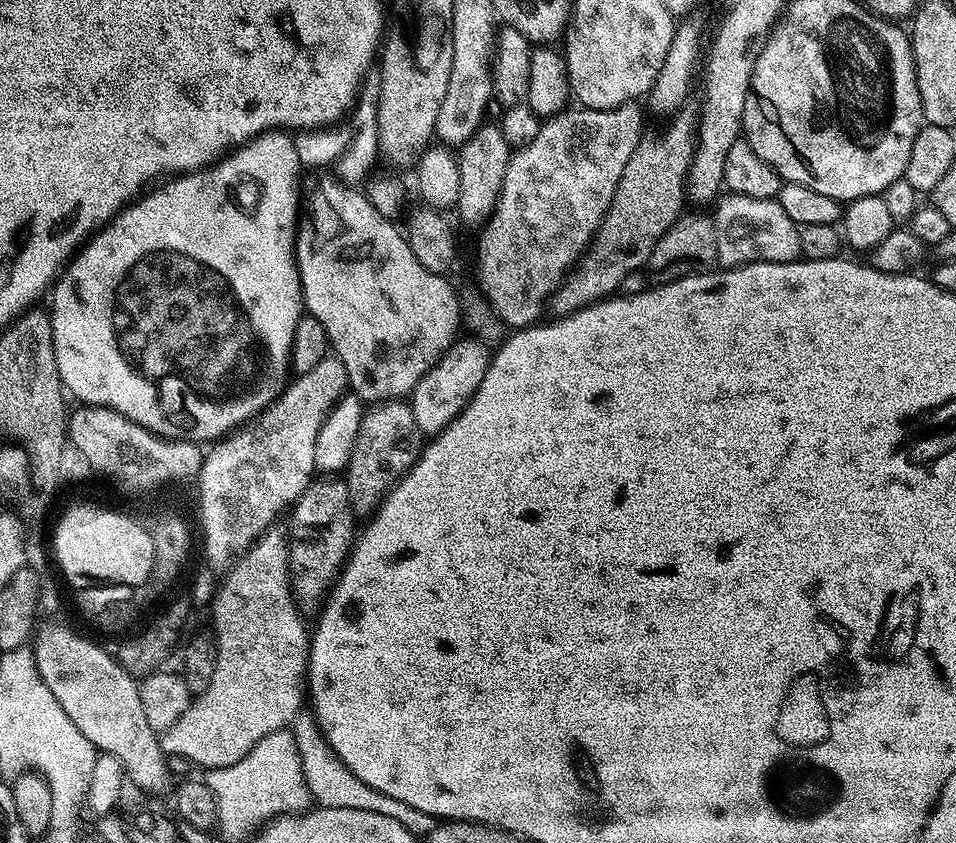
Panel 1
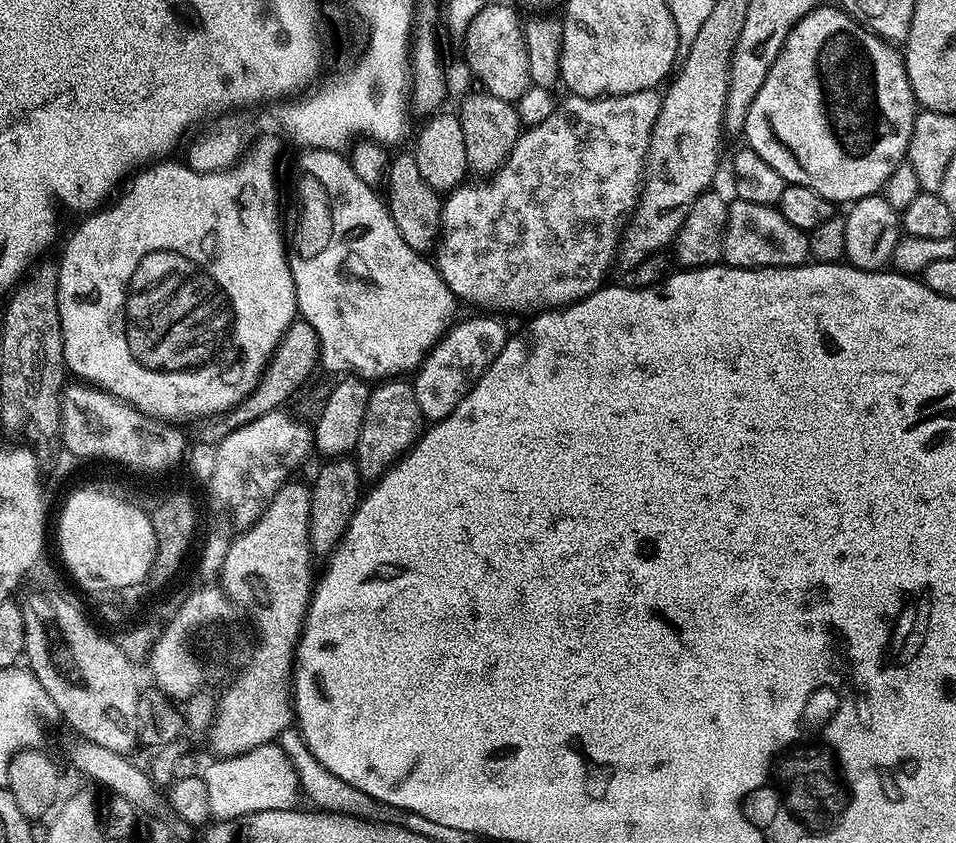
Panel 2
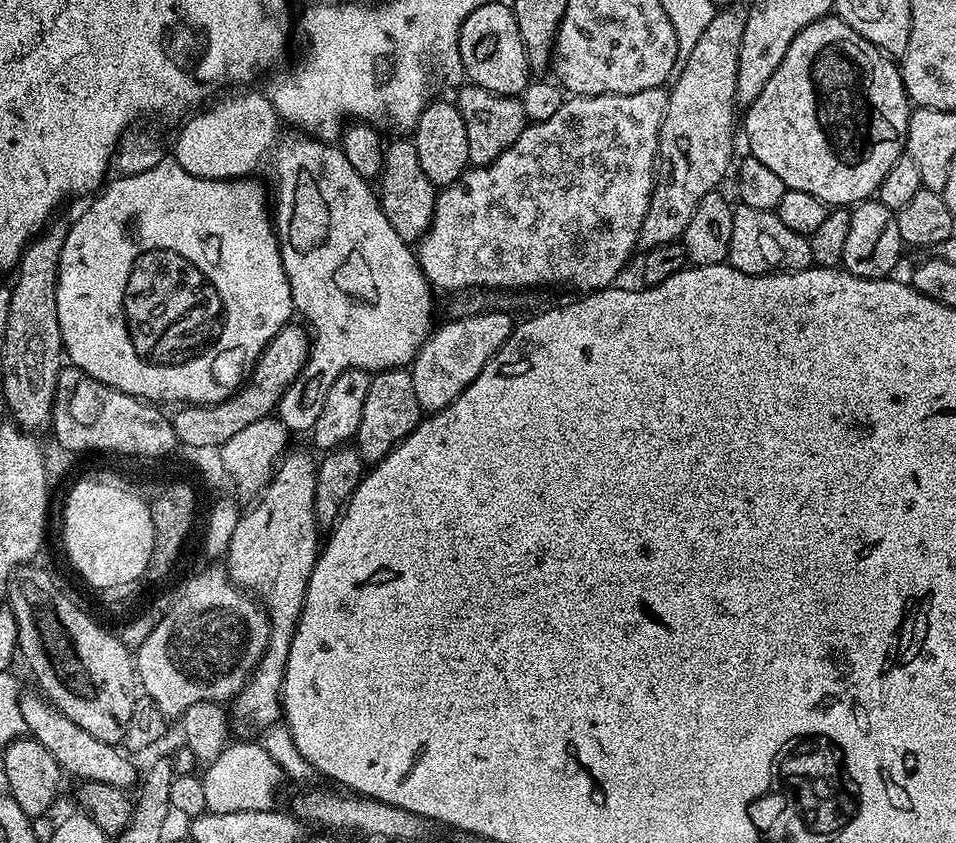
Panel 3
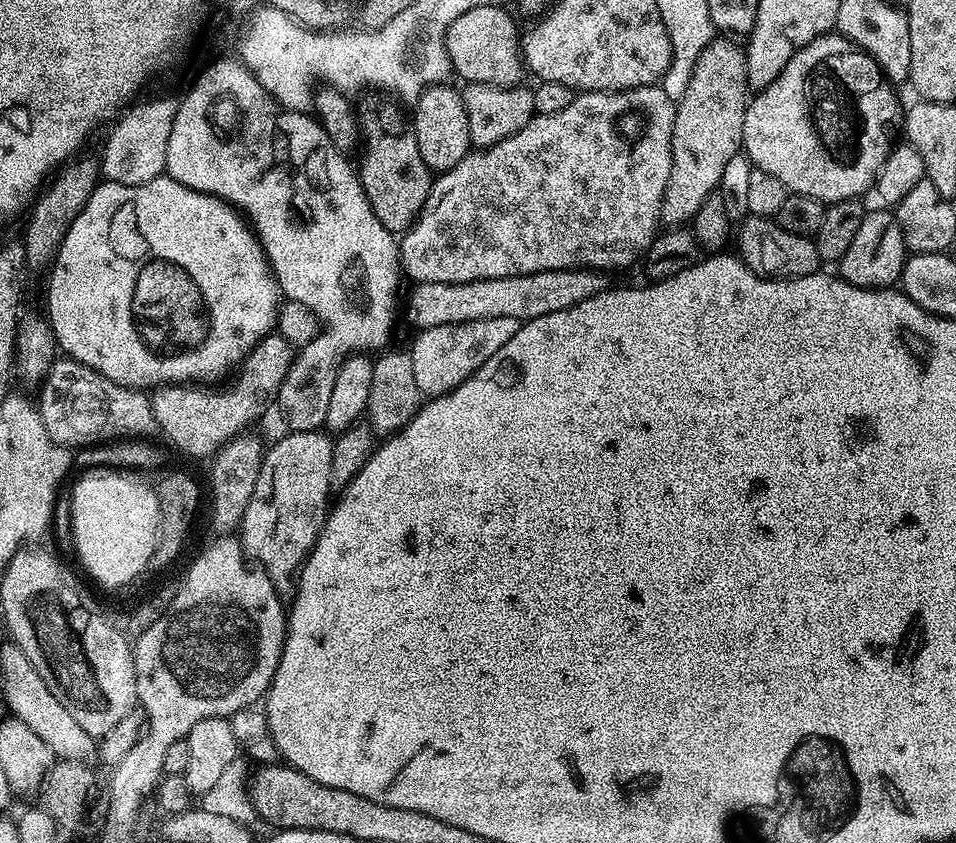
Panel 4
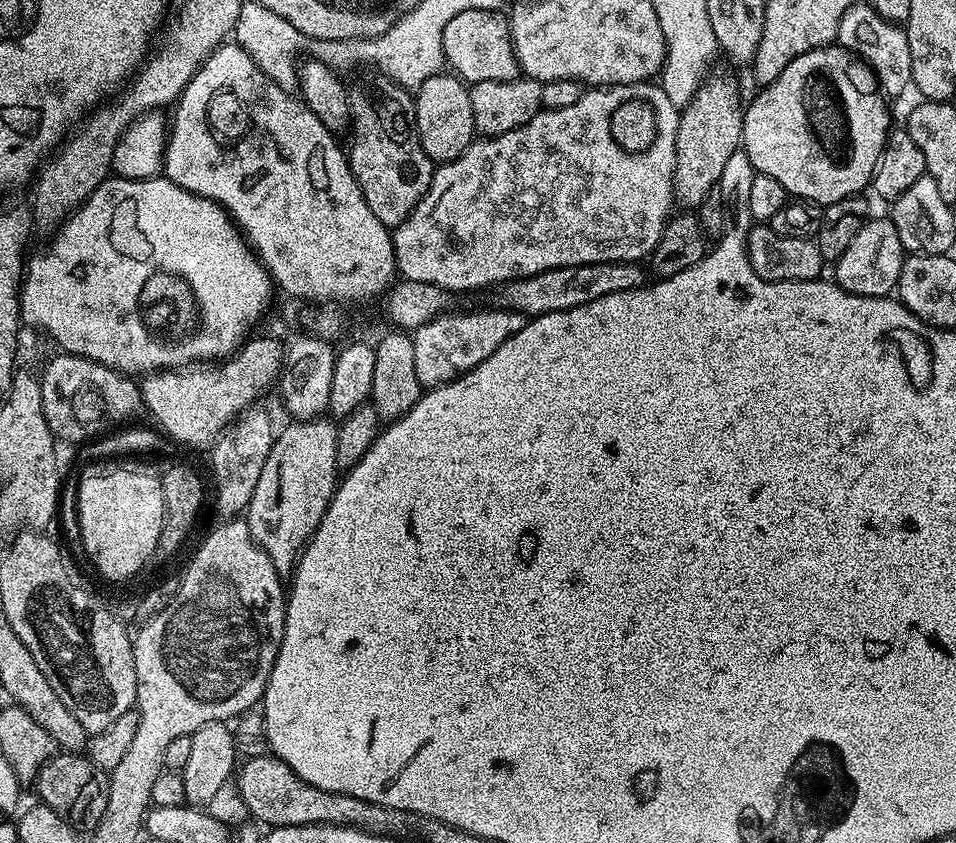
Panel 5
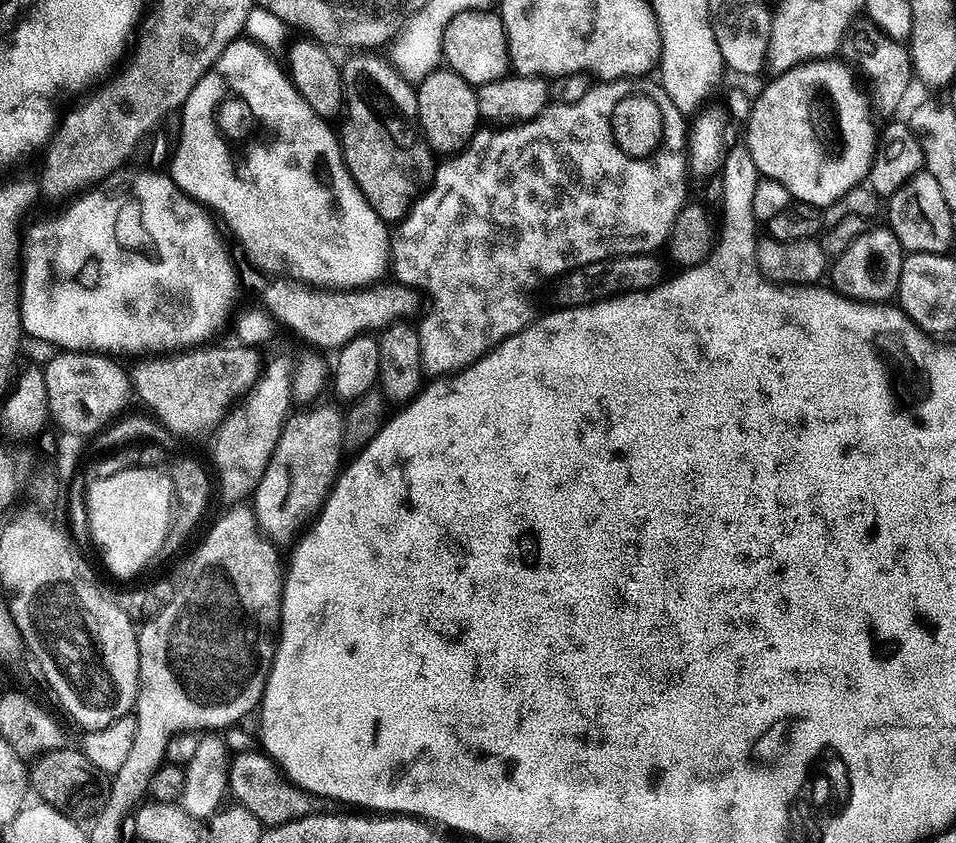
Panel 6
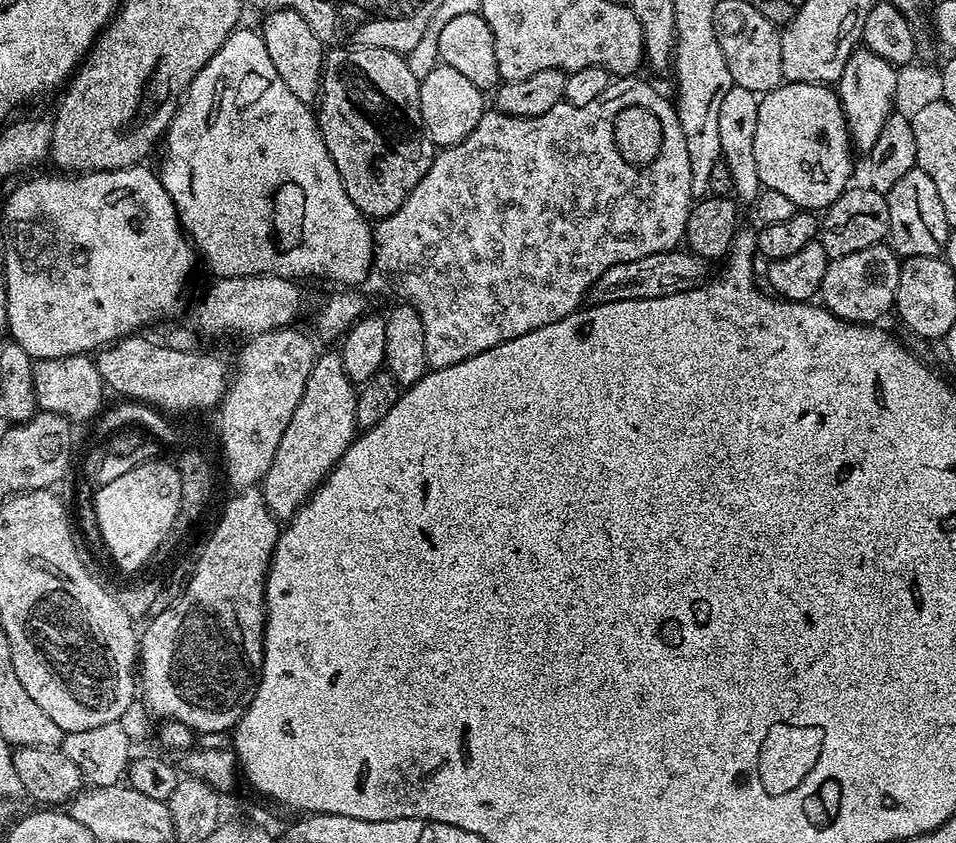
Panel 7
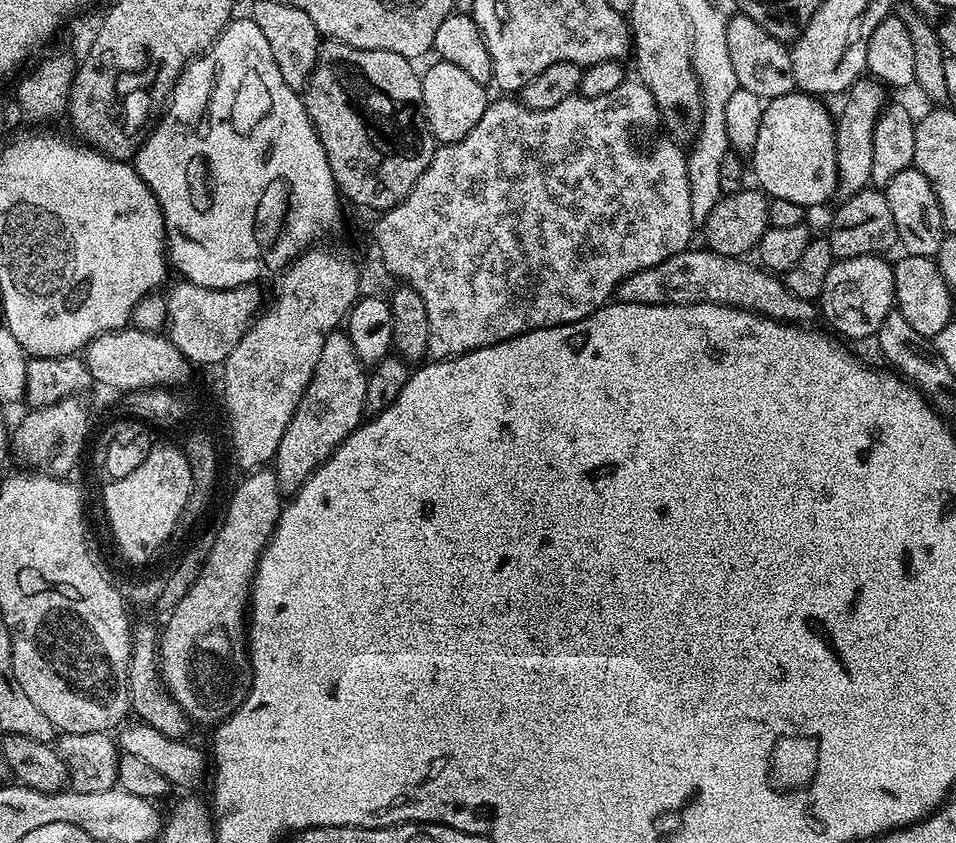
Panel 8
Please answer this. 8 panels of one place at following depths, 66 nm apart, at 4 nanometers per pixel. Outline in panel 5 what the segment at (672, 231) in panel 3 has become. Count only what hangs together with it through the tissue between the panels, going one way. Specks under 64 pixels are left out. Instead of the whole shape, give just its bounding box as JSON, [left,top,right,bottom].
[674,74,744,209]

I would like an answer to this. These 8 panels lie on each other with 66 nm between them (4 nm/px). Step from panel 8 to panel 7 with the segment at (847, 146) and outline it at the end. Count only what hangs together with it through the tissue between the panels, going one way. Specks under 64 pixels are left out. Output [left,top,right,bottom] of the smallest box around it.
[838,47,898,154]

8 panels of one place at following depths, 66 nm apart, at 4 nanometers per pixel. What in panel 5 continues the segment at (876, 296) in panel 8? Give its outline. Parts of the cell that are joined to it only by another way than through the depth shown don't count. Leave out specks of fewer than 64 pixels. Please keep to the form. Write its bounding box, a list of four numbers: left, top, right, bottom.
[834,218,905,296]

